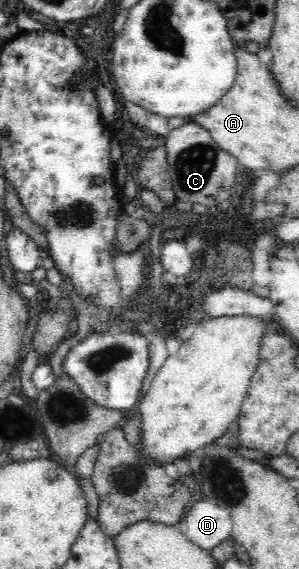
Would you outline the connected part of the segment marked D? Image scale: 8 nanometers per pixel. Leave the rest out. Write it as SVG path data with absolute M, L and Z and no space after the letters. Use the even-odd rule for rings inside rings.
M201 498L192 506L188 506L184 519L187 525L185 535L200 549L211 552L221 542L232 539L233 522L231 521L230 511L224 507L219 507L215 503L211 503L205 498Z

